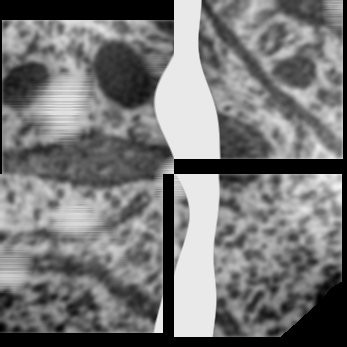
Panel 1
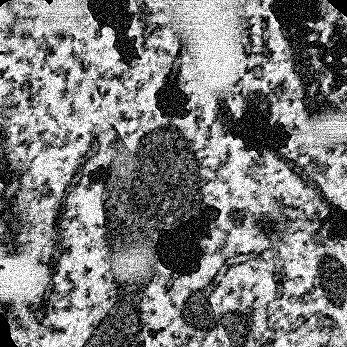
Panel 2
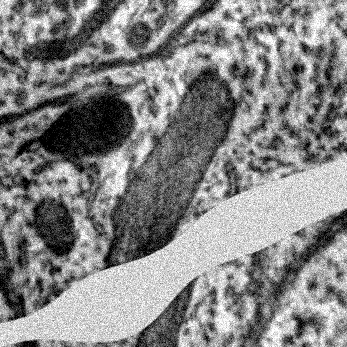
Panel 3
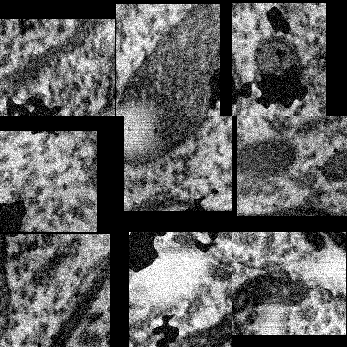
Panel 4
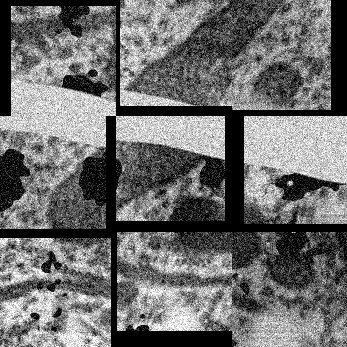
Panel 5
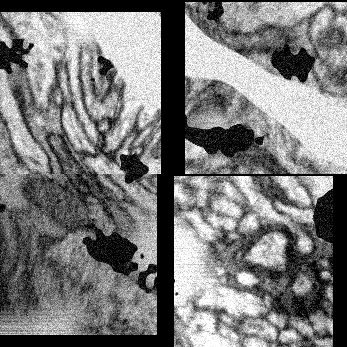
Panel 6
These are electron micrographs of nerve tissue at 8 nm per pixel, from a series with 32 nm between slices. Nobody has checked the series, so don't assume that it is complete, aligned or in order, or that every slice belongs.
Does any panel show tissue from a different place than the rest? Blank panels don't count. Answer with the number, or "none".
6

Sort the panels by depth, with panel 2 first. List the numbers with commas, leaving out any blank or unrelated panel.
2, 4, 1, 3, 5

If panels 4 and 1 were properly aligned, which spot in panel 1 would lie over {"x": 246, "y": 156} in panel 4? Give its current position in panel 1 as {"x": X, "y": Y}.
{"x": 123, "y": 89}

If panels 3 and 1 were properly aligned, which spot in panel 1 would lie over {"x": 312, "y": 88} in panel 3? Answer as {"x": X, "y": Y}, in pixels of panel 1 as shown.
{"x": 281, "y": 252}

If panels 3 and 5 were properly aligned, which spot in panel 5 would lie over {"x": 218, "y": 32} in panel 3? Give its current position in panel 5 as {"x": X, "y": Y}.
{"x": 38, "y": 258}

